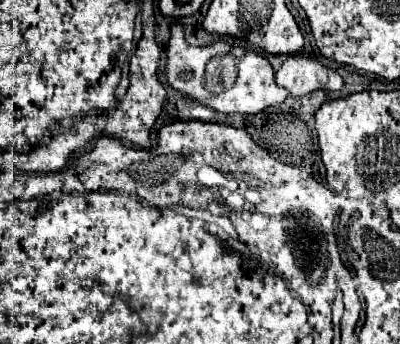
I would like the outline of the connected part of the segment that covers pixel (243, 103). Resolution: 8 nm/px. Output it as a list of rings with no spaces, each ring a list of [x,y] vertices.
[[[182,24],[172,26],[164,78],[188,100],[200,102],[220,114],[260,114],[262,110],[278,106],[288,98],[288,92],[276,84],[274,70],[266,58],[244,48],[234,48],[226,42],[202,47],[188,45],[184,40]]]

